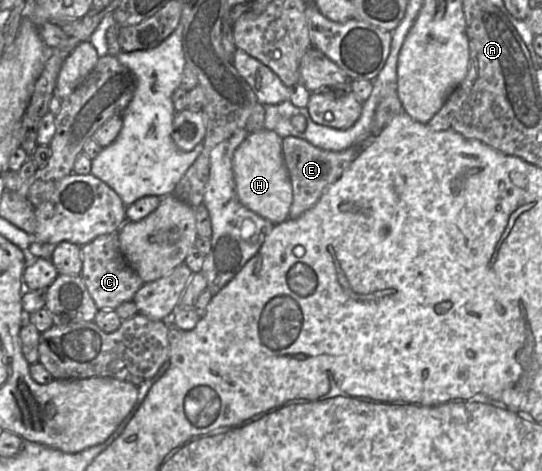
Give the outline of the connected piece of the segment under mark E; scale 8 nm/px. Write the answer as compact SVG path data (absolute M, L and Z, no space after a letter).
M289 136L283 138L283 158L293 188L289 218L297 218L315 205L327 187L338 180L342 173L350 166L362 148L364 146L353 145L342 151L327 151L315 147L306 140L298 137Z

